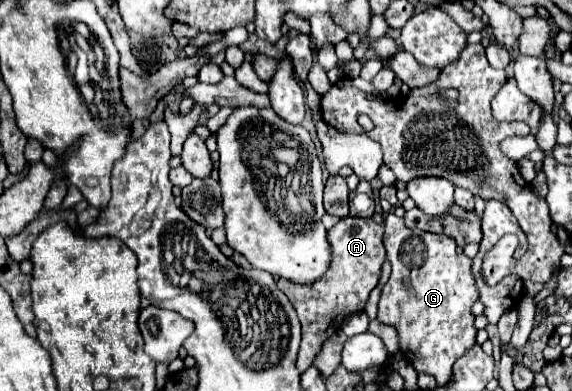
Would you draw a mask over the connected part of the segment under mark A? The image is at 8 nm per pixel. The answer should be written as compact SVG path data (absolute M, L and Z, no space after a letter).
M359 217L341 219L333 229L329 229L333 261L331 261L331 267L327 269L327 275L323 275L323 279L315 281L311 287L299 287L299 285L287 283L285 279L279 279L277 287L293 303L303 327L303 339L301 339L301 349L297 357L297 369L301 373L311 367L315 355L321 351L321 345L335 331L339 331L339 327L343 325L343 319L347 315L353 315L355 311L363 311L369 299L369 293L379 285L381 267L385 263L383 231L385 227L375 223L373 219L359 219Z

